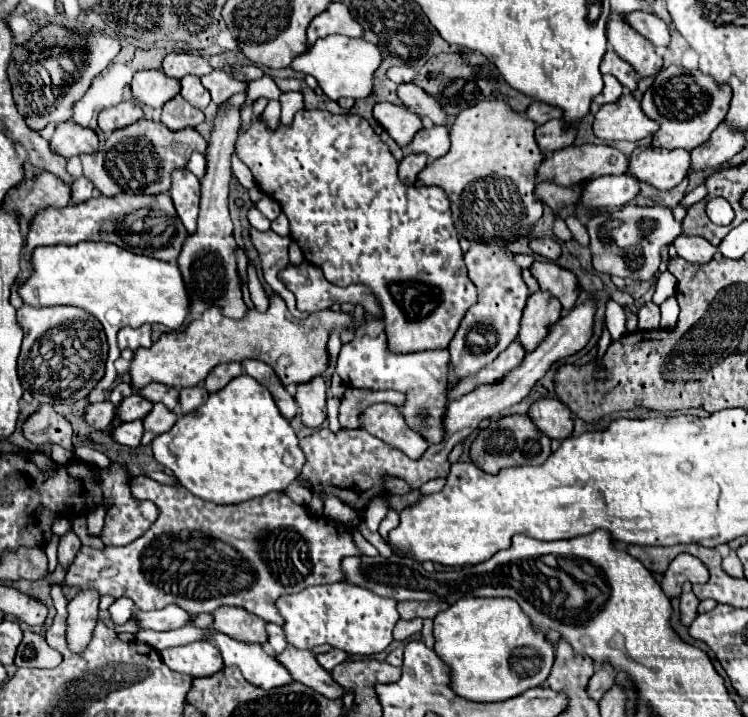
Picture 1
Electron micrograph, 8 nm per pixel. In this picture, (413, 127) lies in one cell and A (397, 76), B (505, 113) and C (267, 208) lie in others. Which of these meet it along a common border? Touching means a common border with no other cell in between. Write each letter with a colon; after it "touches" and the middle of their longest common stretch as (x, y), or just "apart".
A: apart
B: apart
C: apart

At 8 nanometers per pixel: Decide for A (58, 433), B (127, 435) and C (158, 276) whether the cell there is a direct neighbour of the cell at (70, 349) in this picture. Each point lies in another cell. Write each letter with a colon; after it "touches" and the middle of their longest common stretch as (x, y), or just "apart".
A: touches (47, 403)
B: apart
C: touches (96, 319)

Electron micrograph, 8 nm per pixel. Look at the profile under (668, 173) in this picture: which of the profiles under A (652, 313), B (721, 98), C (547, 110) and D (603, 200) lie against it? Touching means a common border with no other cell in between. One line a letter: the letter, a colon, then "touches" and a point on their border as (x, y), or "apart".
A: apart
B: touches (671, 149)
C: apart
D: touches (634, 175)

